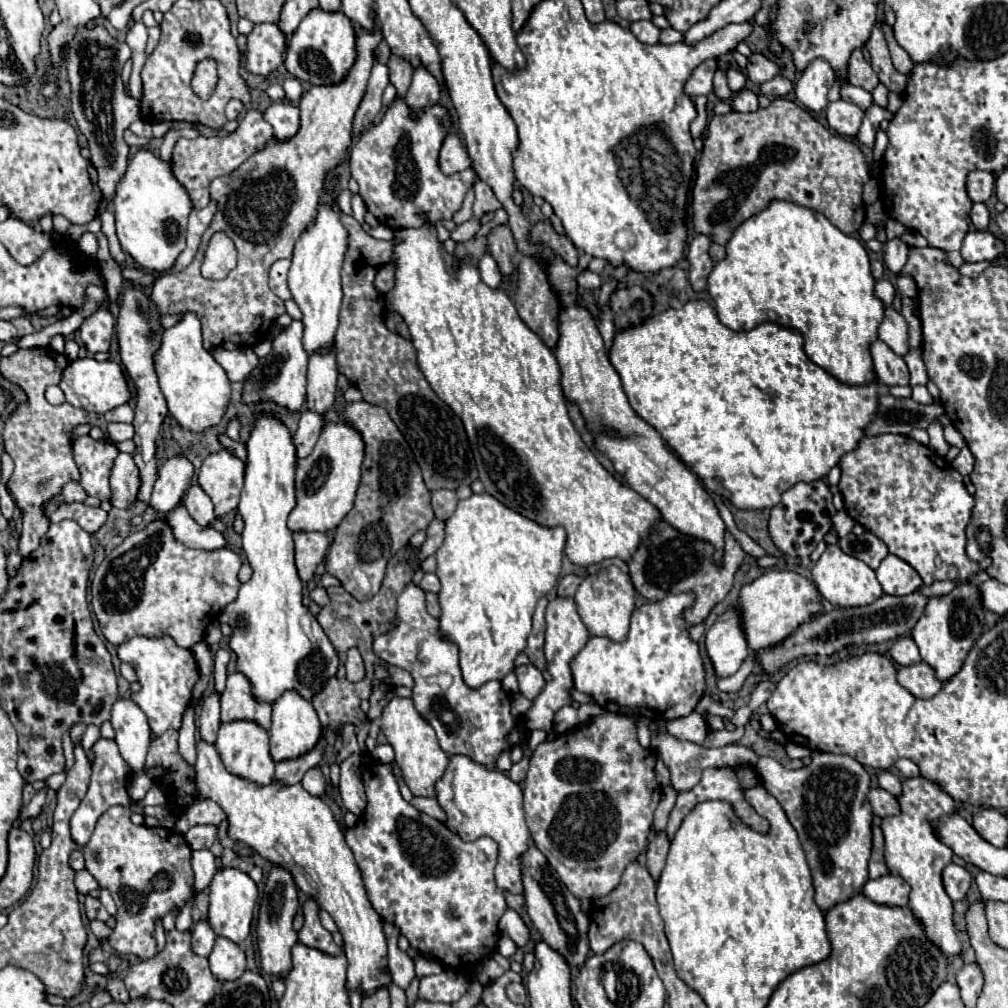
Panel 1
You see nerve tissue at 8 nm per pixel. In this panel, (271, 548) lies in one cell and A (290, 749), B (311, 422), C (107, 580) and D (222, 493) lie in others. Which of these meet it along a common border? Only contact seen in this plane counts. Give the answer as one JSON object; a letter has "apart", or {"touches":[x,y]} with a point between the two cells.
{"A":{"touches":[295,692]},"B":{"touches":[294,447]},"C":{"touches":[231,601]},"D":{"touches":[242,487]}}

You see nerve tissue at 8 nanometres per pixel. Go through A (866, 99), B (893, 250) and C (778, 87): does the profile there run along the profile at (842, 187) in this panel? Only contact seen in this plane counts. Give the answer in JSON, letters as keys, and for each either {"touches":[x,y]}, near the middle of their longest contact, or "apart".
{"A":"apart","B":"apart","C":{"touches":[780,97]}}

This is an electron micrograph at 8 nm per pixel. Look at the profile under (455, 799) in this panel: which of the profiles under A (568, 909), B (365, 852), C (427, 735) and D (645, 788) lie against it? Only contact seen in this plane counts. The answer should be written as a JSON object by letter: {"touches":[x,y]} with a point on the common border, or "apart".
{"A":{"touches":[521,866]},"B":{"touches":[477,839]},"C":{"touches":[441,777]},"D":{"touches":[524,811]}}

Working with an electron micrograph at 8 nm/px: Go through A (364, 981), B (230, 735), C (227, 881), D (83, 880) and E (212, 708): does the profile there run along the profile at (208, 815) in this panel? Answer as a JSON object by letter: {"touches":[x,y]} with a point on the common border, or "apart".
{"A":{"touches":[217,804]},"B":"apart","C":"apart","D":"apart","E":"apart"}

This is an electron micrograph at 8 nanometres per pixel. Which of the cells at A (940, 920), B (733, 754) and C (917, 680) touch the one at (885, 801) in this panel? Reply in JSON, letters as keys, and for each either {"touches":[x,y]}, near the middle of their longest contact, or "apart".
{"A":{"touches":[893,815]},"B":"apart","C":"apart"}

